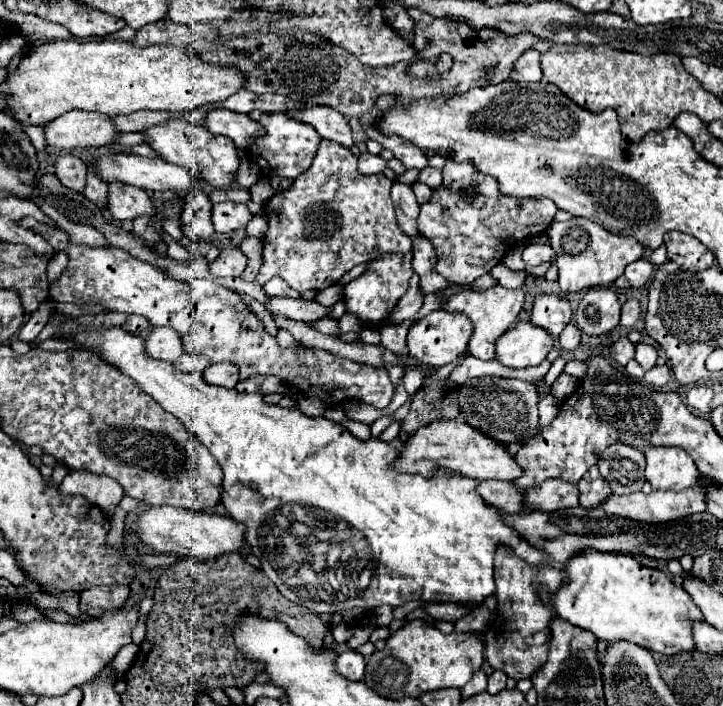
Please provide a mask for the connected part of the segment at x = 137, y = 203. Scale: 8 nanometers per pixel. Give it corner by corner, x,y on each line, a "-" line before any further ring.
121,182
109,184
107,206
109,206
111,216
117,220
133,220
141,214
153,214
155,212
153,202
143,188
121,184

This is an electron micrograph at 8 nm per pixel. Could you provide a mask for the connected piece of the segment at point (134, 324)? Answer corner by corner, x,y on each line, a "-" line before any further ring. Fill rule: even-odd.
129,316
127,322
125,322
125,328
127,328
129,332
133,332
133,334
141,334
143,330
149,330
151,324
149,324
149,320
145,320
143,316

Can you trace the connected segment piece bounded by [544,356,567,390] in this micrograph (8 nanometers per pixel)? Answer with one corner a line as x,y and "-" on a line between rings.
558,357
551,365
548,373
544,377
547,385
552,387
553,382
557,379
557,377
563,372
564,366
566,364
566,360
563,357

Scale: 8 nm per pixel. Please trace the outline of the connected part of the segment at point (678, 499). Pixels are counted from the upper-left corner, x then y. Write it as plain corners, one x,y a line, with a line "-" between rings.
701,486
695,488
687,488
681,492
663,492
663,490
653,490
651,494
643,494
643,492
633,492
627,496
609,496
609,500
605,500
605,504
601,504
601,508
613,516
631,520
631,522
639,522
639,524
663,524
669,521
685,518
689,514
697,514
705,512
705,500
703,500
703,490

